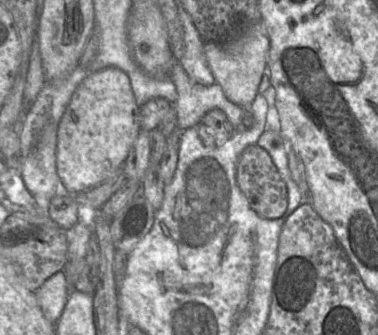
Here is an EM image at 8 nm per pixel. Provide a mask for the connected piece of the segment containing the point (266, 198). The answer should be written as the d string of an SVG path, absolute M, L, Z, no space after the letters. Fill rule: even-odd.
M257 144L245 148L238 161L237 182L250 207L261 217L277 219L285 214L288 207L287 185L264 148Z

